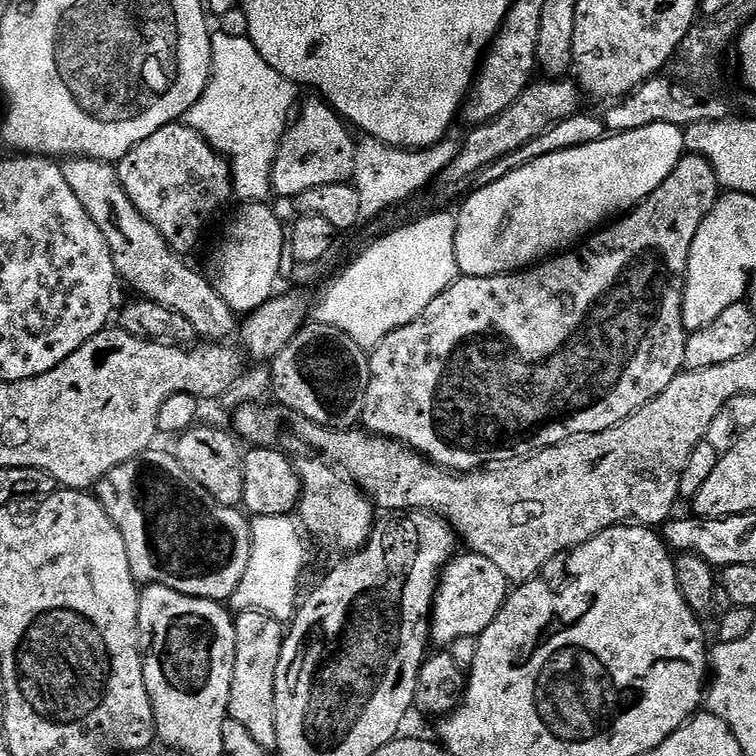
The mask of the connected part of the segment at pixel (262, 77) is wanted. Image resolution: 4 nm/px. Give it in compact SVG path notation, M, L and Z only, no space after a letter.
M217 31L212 37L212 74L208 77L208 85L200 100L187 114L186 123L195 130L214 151L223 154L224 159L232 166L232 187L237 197L241 196L244 202L264 202L273 195L272 168L275 166L276 155L284 133L290 127L294 116L298 85L288 80L258 50L252 45L247 36L230 38L230 34Z

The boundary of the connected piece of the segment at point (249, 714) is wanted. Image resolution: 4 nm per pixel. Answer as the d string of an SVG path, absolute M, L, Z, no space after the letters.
M246 612L235 617L236 621L236 661L234 662L234 682L230 686L230 702L228 703L228 714L231 720L239 722L247 732L258 741L261 746L270 749L276 749L278 746L278 714L276 713L276 680L280 677L282 671L282 663L280 659L284 656L284 628L285 625L281 621L274 619L270 614L265 612Z

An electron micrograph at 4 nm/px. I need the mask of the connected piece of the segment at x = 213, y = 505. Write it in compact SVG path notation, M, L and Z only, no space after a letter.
M149 450L143 456L118 466L100 479L94 495L110 514L114 526L126 542L130 554L130 570L141 585L161 584L187 596L217 602L231 601L238 590L252 557L252 526L240 508L222 506L186 470L182 470L171 451Z

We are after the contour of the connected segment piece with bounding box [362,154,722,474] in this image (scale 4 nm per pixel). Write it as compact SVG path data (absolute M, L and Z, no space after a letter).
M685 154L680 157L678 166L674 166L666 182L654 190L654 194L647 196L631 212L587 237L586 242L579 246L519 272L502 276L461 275L445 292L438 294L438 298L434 298L434 302L430 302L430 306L426 306L426 310L414 318L414 322L394 330L371 353L372 377L370 390L366 394L363 427L374 436L387 436L389 440L400 441L420 453L425 460L457 474L475 472L481 465L519 462L542 450L564 444L575 436L598 434L602 430L618 427L642 406L658 398L684 368L689 333L682 322L682 306L690 246L694 246L694 234L698 234L698 226L702 226L706 214L714 210L721 195L720 183L707 158L699 154Z

